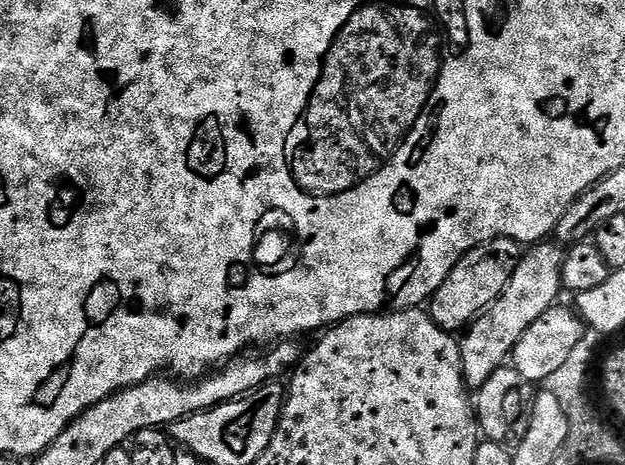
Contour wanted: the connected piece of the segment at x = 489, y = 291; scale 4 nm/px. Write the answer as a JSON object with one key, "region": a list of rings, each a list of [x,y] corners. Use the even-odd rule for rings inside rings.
{"region":[[[501,237],[492,239],[488,243],[476,246],[472,251],[468,251],[452,267],[448,279],[440,283],[440,287],[434,292],[434,296],[428,302],[428,312],[430,318],[446,333],[457,334],[465,330],[483,313],[508,287],[512,279],[512,271],[520,267],[520,259],[524,252],[523,246],[519,242]]]}

